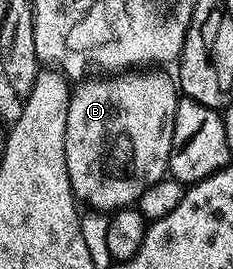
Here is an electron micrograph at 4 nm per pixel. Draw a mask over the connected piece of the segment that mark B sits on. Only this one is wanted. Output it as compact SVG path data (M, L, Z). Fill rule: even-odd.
M125 70L120 74L105 74L102 80L89 80L85 78L81 84L72 89L69 97L69 109L67 110L67 134L65 135L65 157L67 158L67 174L73 187L73 195L78 201L89 203L88 207L93 210L116 210L127 208L138 203L137 199L148 188L153 188L161 179L166 179L169 170L169 155L171 154L171 138L175 130L175 110L179 99L179 88L174 77L169 76L165 70Z

